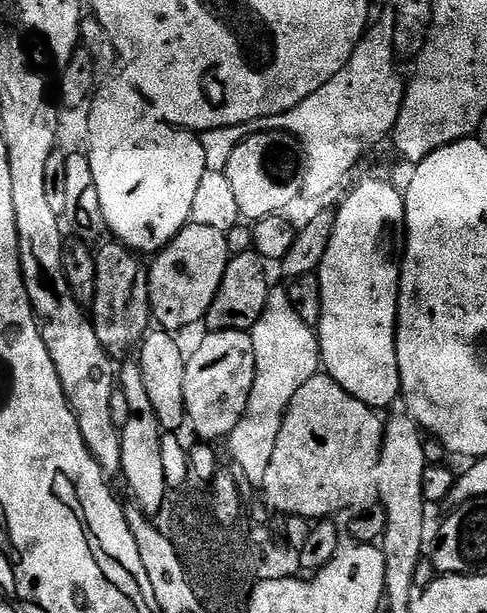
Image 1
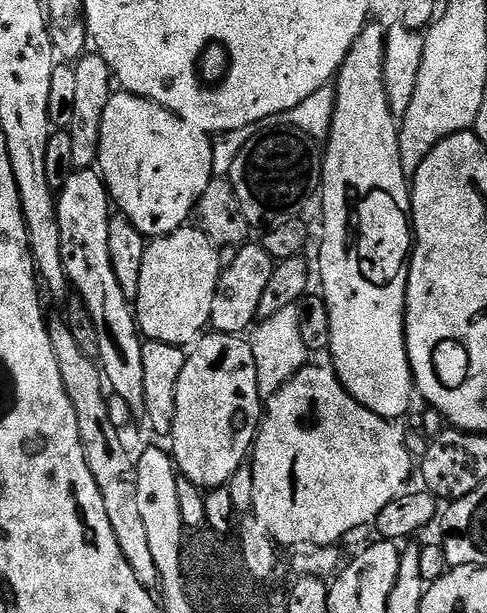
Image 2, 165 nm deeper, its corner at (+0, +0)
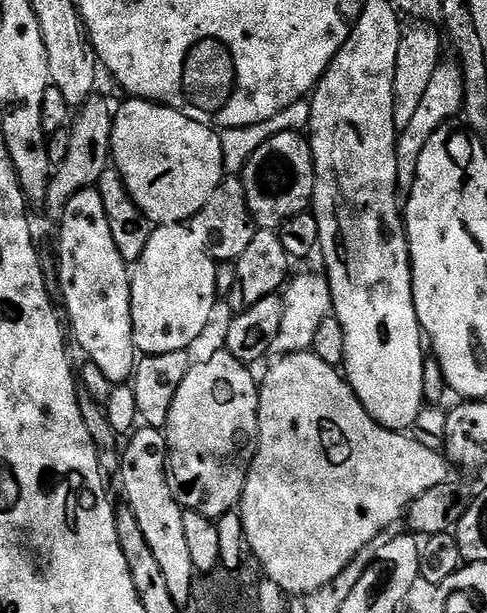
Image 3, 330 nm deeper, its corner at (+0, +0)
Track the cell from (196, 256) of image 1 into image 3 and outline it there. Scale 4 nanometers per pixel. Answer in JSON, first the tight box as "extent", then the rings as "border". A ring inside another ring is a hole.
{"extent":[131,223,218,356],"border":[[[187,223],[161,224],[153,227],[150,242],[146,242],[146,250],[142,258],[131,265],[132,277],[132,333],[137,353],[153,356],[154,354],[170,354],[191,349],[191,344],[203,334],[212,320],[212,311],[216,308],[216,270],[218,264],[202,250]]]}

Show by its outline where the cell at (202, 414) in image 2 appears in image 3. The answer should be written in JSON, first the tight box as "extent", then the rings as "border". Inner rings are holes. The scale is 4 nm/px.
{"extent":[166,350,260,520],"border":[[[227,350],[219,351],[209,360],[201,364],[193,363],[189,367],[186,378],[182,378],[182,386],[178,386],[178,394],[174,394],[166,429],[170,483],[176,501],[185,511],[200,513],[215,520],[239,505],[260,437],[260,389],[257,377],[252,377],[253,369],[249,365],[231,356]]]}

